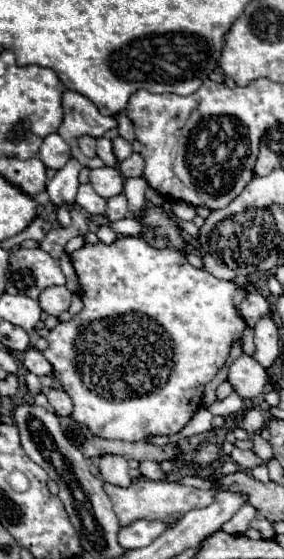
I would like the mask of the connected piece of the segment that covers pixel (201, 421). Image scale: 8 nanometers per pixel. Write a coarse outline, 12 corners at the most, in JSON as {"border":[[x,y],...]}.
{"border":[[199,408],[187,425],[172,436],[148,436],[155,445],[178,443],[213,429],[214,416]]}

